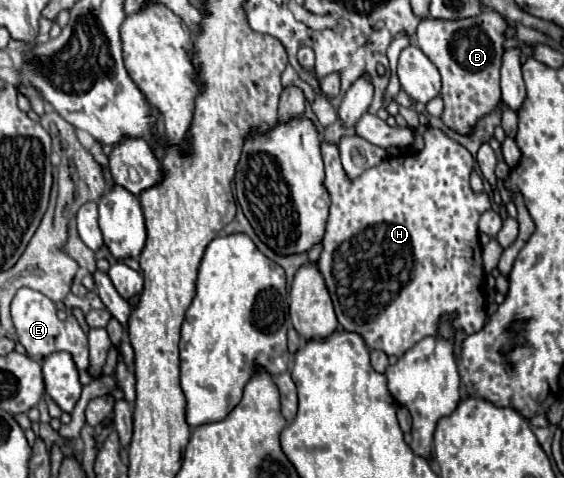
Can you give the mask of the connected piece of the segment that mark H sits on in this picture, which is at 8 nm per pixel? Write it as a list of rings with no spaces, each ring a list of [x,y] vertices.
[[[427,129],[427,139],[425,139],[425,147],[423,151],[415,151],[415,153],[405,153],[399,157],[385,157],[379,165],[367,169],[363,175],[349,179],[341,159],[339,159],[339,149],[333,143],[321,141],[321,157],[325,163],[325,187],[331,193],[331,201],[333,201],[333,209],[329,211],[329,219],[327,219],[327,231],[325,231],[325,239],[323,239],[323,251],[321,257],[317,261],[317,269],[321,271],[327,291],[333,299],[333,307],[335,307],[335,315],[339,325],[345,331],[351,333],[359,333],[365,341],[365,345],[369,349],[377,349],[387,353],[389,357],[403,357],[415,343],[419,343],[425,337],[433,337],[439,333],[439,325],[443,321],[443,315],[455,315],[451,319],[451,327],[453,329],[471,329],[479,331],[485,323],[485,293],[483,293],[483,263],[481,263],[481,245],[479,245],[479,229],[477,229],[477,221],[481,217],[483,211],[491,209],[489,197],[485,193],[473,193],[469,187],[469,175],[473,171],[475,159],[471,157],[471,153],[461,147],[457,141],[451,141],[443,131],[439,129]]]

